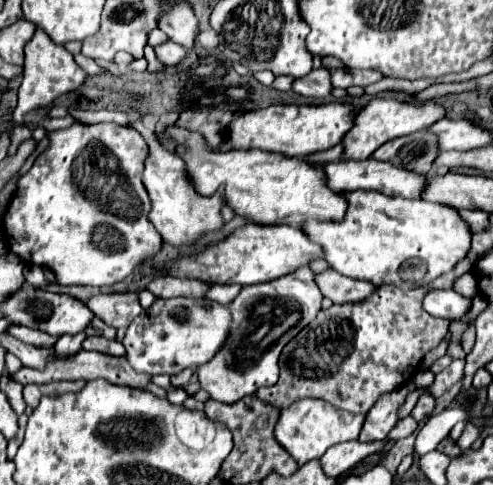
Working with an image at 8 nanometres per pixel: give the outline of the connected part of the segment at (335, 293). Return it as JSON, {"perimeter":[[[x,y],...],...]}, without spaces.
{"perimeter":[[[336,270],[316,274],[316,282],[322,294],[326,294],[326,298],[330,298],[334,304],[362,302],[374,292],[374,286],[370,286],[370,282],[346,278],[344,274],[336,274]]]}

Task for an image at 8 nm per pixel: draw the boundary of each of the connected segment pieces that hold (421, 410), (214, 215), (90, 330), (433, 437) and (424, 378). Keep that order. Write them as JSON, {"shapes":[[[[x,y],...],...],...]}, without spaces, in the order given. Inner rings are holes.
{"shapes":[[[[424,388],[424,390],[422,390],[422,396],[418,398],[418,402],[416,402],[414,410],[412,410],[412,416],[414,416],[418,422],[422,422],[422,420],[426,420],[426,418],[434,412],[434,406],[436,406],[436,398],[428,392],[428,388]]],[[[142,119],[132,122],[131,126],[138,130],[149,147],[149,156],[146,160],[146,168],[142,174],[142,182],[150,194],[152,200],[152,212],[150,222],[160,232],[162,240],[170,246],[194,246],[202,234],[220,230],[226,222],[222,218],[222,208],[226,206],[222,194],[202,196],[190,186],[190,178],[186,178],[186,170],[182,170],[182,158],[166,150],[155,137],[152,130],[145,127]]],[[[92,318],[88,328],[86,328],[86,334],[88,336],[94,336],[94,334],[100,334],[100,336],[106,336],[106,338],[114,338],[116,336],[116,328],[112,326],[106,326],[106,322],[102,322],[100,318]]],[[[446,408],[444,412],[440,412],[436,416],[430,416],[426,420],[426,424],[422,426],[422,430],[418,432],[414,450],[420,456],[432,452],[448,436],[448,432],[452,430],[452,426],[456,422],[460,422],[460,420],[466,420],[464,410],[460,410],[460,408]]],[[[420,370],[412,378],[417,389],[429,387],[434,381],[435,375],[430,370]]]]}

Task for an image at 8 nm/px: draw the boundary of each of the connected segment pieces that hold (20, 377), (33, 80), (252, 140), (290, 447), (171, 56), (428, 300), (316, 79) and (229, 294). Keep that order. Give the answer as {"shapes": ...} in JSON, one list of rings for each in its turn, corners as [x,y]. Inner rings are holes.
{"shapes":[[[[78,352],[76,356],[72,358],[66,358],[66,360],[52,360],[44,370],[36,370],[36,368],[22,368],[18,374],[12,374],[14,380],[22,382],[22,384],[30,384],[30,382],[36,382],[36,384],[46,384],[46,382],[52,382],[52,380],[96,380],[96,378],[104,378],[108,382],[114,382],[114,384],[126,384],[126,386],[134,386],[134,388],[146,388],[152,380],[152,376],[148,374],[138,374],[126,360],[126,356],[118,356],[118,358],[112,358],[108,354],[98,354],[98,352]]],[[[38,28],[34,38],[26,44],[24,80],[22,80],[20,90],[18,90],[18,104],[13,112],[14,122],[21,124],[24,122],[24,114],[38,110],[38,108],[48,108],[50,104],[54,104],[56,98],[82,88],[86,76],[88,74],[82,72],[80,66],[74,62],[74,56],[64,46],[52,42],[52,38]]],[[[320,104],[320,106],[268,106],[264,110],[244,112],[242,116],[234,118],[228,126],[228,138],[222,142],[220,150],[232,148],[260,148],[266,152],[280,152],[284,156],[304,158],[306,154],[326,150],[330,146],[340,144],[342,136],[352,128],[354,122],[354,108],[350,104]]],[[[304,398],[290,408],[280,410],[280,420],[276,424],[276,440],[286,448],[286,452],[302,466],[314,458],[322,458],[322,454],[344,440],[356,440],[362,428],[364,414],[350,414],[346,410],[334,408],[330,402]]],[[[168,40],[166,44],[154,48],[154,50],[156,50],[156,56],[158,56],[164,64],[168,64],[168,66],[176,66],[176,64],[182,62],[182,58],[186,58],[186,54],[188,54],[186,48],[178,46],[178,44],[170,42],[170,40]]],[[[432,290],[424,296],[422,306],[436,318],[458,322],[460,318],[468,316],[472,308],[472,298],[466,298],[454,290]]],[[[316,68],[310,70],[310,74],[294,80],[292,90],[302,96],[310,98],[330,98],[332,96],[332,82],[330,82],[330,70],[326,68]]],[[[214,284],[208,290],[206,298],[218,300],[220,304],[230,304],[240,294],[240,290],[242,290],[242,286],[234,286],[234,284]]]]}

